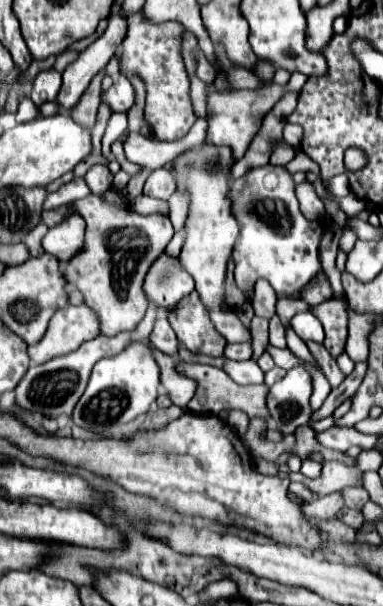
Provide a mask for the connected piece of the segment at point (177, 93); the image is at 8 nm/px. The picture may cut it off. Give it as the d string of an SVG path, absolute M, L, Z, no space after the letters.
M133 17L127 25L127 33L121 43L119 69L125 77L135 75L145 83L147 89L145 119L149 121L151 131L159 141L175 141L185 137L193 127L193 123L197 121L189 97L191 81L181 57L181 45L185 33L187 29L181 23L167 21L153 25L147 21L139 21L139 17Z

